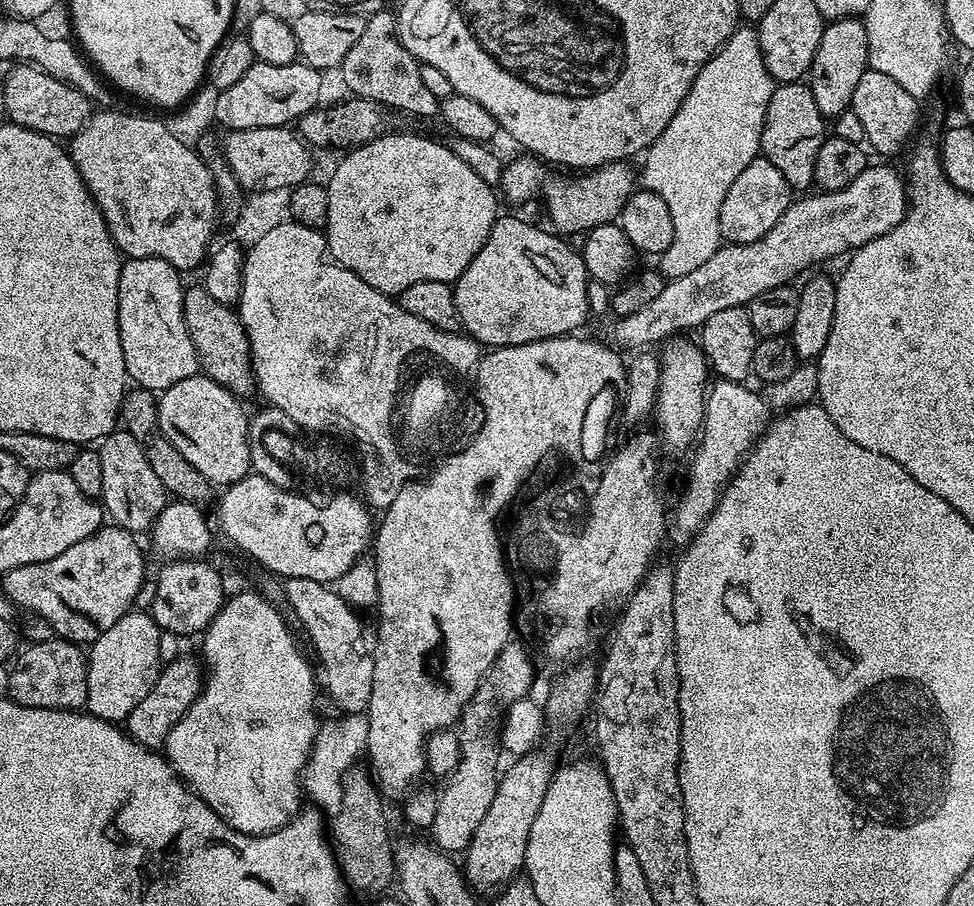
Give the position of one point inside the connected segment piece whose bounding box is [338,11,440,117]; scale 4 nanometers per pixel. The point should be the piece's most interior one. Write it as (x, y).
(378, 68)

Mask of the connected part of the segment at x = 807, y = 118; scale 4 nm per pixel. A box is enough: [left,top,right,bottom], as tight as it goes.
[760,83,826,193]

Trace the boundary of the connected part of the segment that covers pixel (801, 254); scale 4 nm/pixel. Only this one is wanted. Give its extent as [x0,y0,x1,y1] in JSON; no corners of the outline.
[611,163,908,350]

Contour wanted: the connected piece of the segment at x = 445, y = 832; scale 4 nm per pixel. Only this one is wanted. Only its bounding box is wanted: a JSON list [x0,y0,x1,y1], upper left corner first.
[430,642,536,853]

